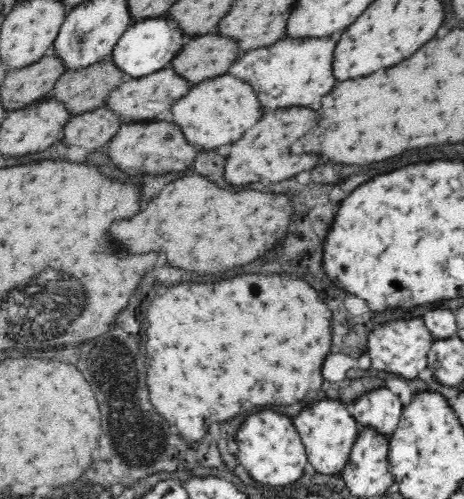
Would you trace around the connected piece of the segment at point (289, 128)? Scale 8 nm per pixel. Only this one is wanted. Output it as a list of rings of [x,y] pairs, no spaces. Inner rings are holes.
[[[286,108],[286,110],[266,110],[262,116],[262,122],[258,122],[252,130],[248,130],[242,136],[242,144],[236,142],[232,146],[232,152],[226,160],[226,180],[230,184],[248,184],[248,182],[260,182],[260,180],[270,180],[270,182],[280,182],[296,176],[303,170],[312,169],[318,159],[317,152],[302,153],[290,156],[290,146],[302,138],[310,128],[318,124],[318,114],[310,108]],[[292,158],[297,159],[294,163]]]

